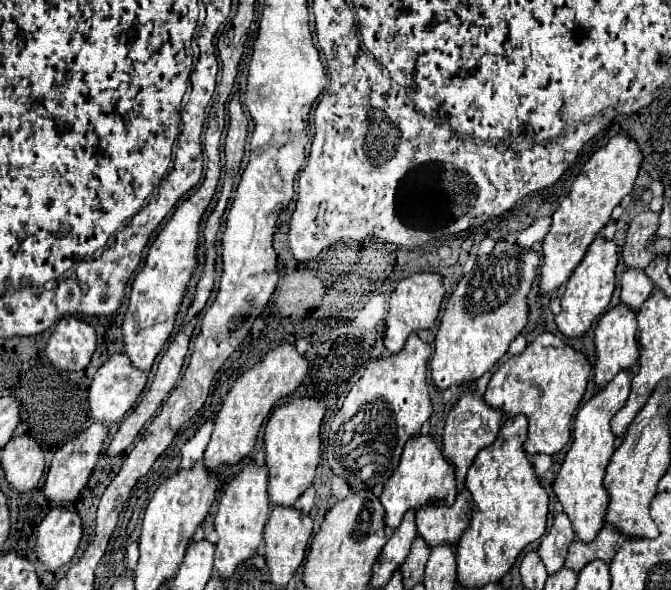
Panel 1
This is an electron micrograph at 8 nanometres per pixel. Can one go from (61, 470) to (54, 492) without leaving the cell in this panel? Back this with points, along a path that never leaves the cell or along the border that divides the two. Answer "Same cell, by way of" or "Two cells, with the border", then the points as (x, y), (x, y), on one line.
Same cell, by way of (59, 481)

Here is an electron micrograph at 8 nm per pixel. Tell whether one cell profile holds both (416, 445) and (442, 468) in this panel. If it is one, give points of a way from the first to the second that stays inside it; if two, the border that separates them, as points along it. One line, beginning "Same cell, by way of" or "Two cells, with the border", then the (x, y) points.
Same cell, by way of (421, 465), (432, 471)

